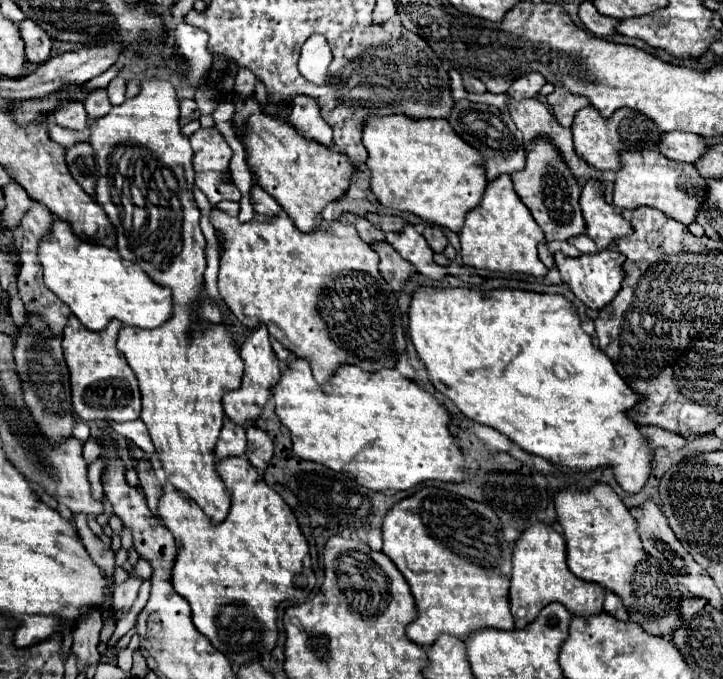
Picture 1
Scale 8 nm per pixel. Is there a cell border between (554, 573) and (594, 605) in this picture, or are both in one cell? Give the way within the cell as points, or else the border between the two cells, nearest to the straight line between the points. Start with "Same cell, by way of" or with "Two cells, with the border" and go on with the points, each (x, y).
Same cell, by way of (590, 594), (593, 605)

